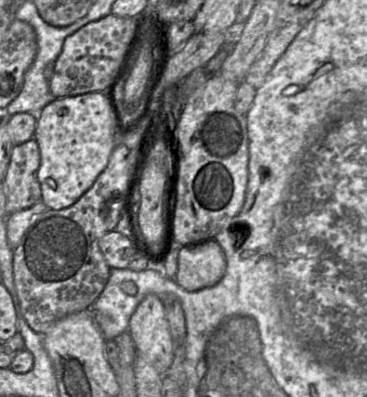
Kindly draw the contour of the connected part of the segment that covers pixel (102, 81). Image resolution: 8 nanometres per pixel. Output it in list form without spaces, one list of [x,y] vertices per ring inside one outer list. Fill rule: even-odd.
[[[109,14],[68,36],[54,62],[54,74],[48,82],[51,94],[58,99],[91,92],[112,92],[137,42],[147,29],[149,27],[145,21]]]

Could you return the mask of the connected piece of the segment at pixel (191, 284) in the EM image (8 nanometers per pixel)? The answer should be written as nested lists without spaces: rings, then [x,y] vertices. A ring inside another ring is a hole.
[[[208,239],[193,245],[181,246],[175,281],[186,291],[195,292],[216,285],[226,270],[221,246]]]

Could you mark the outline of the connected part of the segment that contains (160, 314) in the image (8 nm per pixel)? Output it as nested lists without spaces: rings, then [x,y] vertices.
[[[148,294],[131,316],[128,332],[142,355],[161,375],[167,373],[175,355],[163,300]]]

